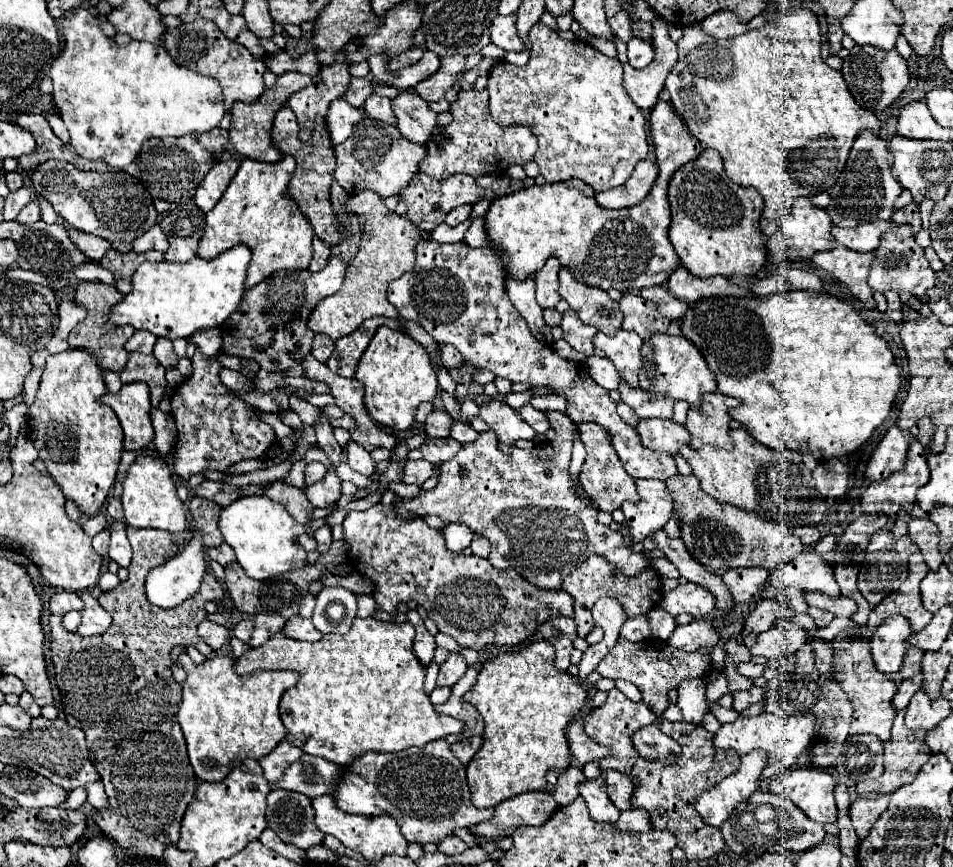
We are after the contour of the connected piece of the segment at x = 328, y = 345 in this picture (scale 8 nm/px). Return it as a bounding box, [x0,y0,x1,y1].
[312,334,334,362]

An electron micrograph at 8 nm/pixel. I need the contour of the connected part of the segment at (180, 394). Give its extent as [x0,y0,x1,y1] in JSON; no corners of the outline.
[172,352,276,480]

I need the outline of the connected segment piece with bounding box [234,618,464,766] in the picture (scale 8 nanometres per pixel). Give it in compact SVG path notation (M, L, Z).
M354 618L352 628L346 634L328 634L318 642L298 642L278 632L260 648L246 650L240 658L236 658L234 670L236 674L248 674L254 670L298 672L298 684L288 688L280 700L280 718L288 728L286 740L306 754L344 766L346 756L356 756L370 750L398 752L410 746L422 748L432 740L460 734L464 730L464 722L436 714L430 698L424 694L422 686L426 670L422 670L422 664L414 658L414 634L416 632L410 622L382 622L374 618Z

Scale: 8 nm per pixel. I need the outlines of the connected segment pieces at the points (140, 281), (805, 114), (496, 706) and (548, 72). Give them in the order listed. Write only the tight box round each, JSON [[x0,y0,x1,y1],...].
[[110,246,250,340],[666,8,880,220],[462,640,586,808],[488,24,648,192]]

